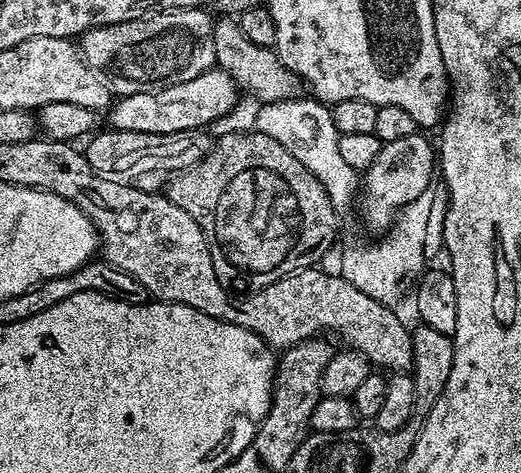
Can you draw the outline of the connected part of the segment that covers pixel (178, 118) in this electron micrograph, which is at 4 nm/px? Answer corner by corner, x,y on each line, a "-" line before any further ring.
214,69
212,71
204,71
199,73
199,77
191,77
191,81
183,81
176,83
170,87
160,87
158,91
144,91
143,93
131,93
130,95
122,95
108,108
109,114
108,126
114,131
130,131
131,133
179,133
180,131
196,131
198,129
205,129
215,122
217,118
223,118
235,106
239,98
239,88
237,82
233,80
225,71

